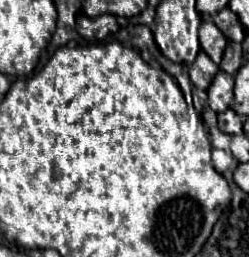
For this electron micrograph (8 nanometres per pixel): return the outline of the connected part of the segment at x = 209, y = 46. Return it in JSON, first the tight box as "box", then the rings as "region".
{"box":[199,21,227,65],"region":[[[205,21],[201,25],[199,43],[201,43],[201,49],[219,65],[219,61],[223,57],[223,49],[227,47],[227,39],[223,37],[223,33],[211,21]]]}

